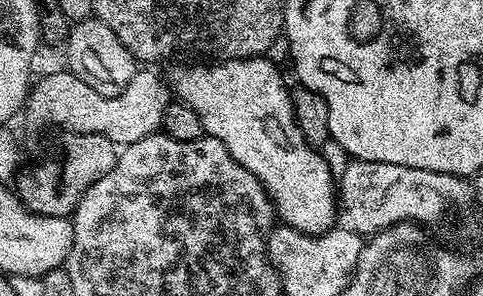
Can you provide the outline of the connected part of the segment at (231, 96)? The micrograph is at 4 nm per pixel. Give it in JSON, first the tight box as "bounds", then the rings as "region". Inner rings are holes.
{"bounds":[173,56,337,234],"region":[[[262,56],[247,59],[229,59],[227,61],[216,61],[213,66],[191,66],[188,70],[179,70],[175,74],[175,86],[173,82],[173,94],[180,102],[188,102],[193,108],[193,112],[197,112],[197,116],[201,116],[201,124],[204,131],[210,137],[221,140],[221,144],[225,144],[225,148],[229,148],[229,152],[233,156],[233,160],[237,160],[237,164],[241,164],[245,168],[249,168],[249,172],[253,172],[253,176],[257,176],[257,180],[267,189],[267,195],[271,197],[271,201],[275,204],[275,213],[286,225],[300,230],[306,234],[324,234],[325,231],[332,229],[336,225],[335,214],[337,218],[337,178],[333,173],[331,175],[331,166],[325,159],[319,155],[320,151],[312,147],[311,143],[303,139],[303,133],[299,130],[299,125],[295,123],[295,113],[293,112],[293,104],[291,103],[291,90],[287,82],[283,79],[283,74],[270,62],[270,57]]]}

